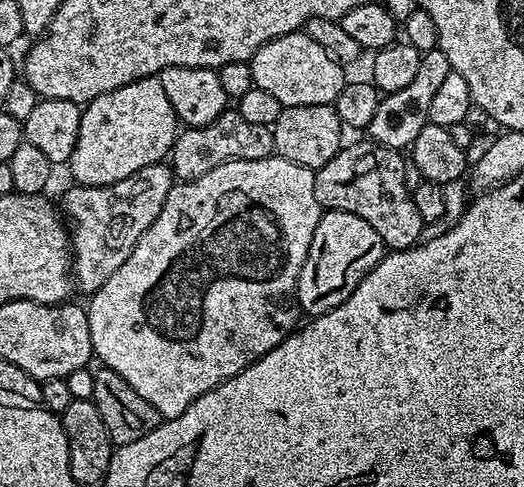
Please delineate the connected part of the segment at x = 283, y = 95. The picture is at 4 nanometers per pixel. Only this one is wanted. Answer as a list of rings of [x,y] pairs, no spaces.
[[[299,29],[288,33],[284,37],[270,39],[248,61],[252,69],[254,86],[272,93],[276,101],[280,101],[283,107],[295,107],[296,105],[324,105],[333,104],[348,82],[343,64],[332,61],[328,53],[305,30]]]

